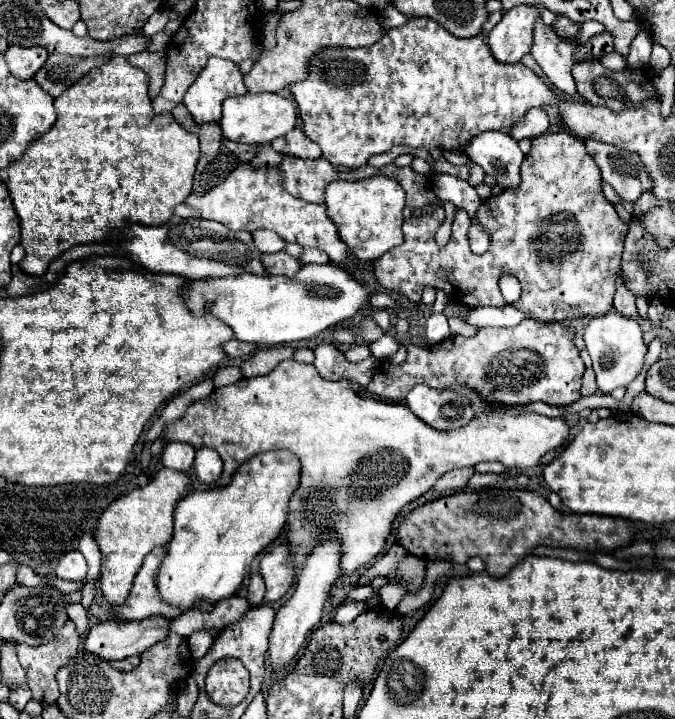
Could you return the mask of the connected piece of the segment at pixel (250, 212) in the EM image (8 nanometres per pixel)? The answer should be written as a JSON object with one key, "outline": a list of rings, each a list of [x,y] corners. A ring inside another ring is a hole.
{"outline":[[[240,164],[220,186],[204,194],[190,194],[186,204],[198,210],[202,218],[216,220],[230,230],[254,232],[258,228],[268,228],[276,232],[284,242],[296,242],[302,248],[318,248],[326,252],[336,264],[346,262],[346,246],[340,242],[336,226],[326,216],[324,206],[290,196],[282,186],[282,172],[278,166],[252,168],[250,164]]]}

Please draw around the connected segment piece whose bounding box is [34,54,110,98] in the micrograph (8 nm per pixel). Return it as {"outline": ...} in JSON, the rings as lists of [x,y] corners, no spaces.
{"outline":[[[50,54],[46,64],[40,68],[40,72],[34,78],[48,94],[58,98],[76,80],[80,80],[92,68],[98,68],[100,64],[104,64],[108,60],[110,60],[110,56],[104,56],[104,60],[100,60],[100,58],[78,58],[78,56]]]}

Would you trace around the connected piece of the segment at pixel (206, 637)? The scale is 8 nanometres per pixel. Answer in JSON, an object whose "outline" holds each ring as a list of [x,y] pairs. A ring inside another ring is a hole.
{"outline":[[[200,630],[200,632],[194,632],[192,636],[188,638],[188,646],[193,659],[197,660],[202,658],[208,648],[212,646],[212,636],[208,630]]]}

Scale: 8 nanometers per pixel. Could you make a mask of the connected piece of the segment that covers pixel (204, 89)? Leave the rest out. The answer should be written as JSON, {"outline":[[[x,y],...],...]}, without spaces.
{"outline":[[[212,58],[188,88],[182,102],[196,124],[208,124],[220,122],[222,102],[226,98],[242,96],[246,92],[244,76],[238,72],[238,66],[222,58]]]}

